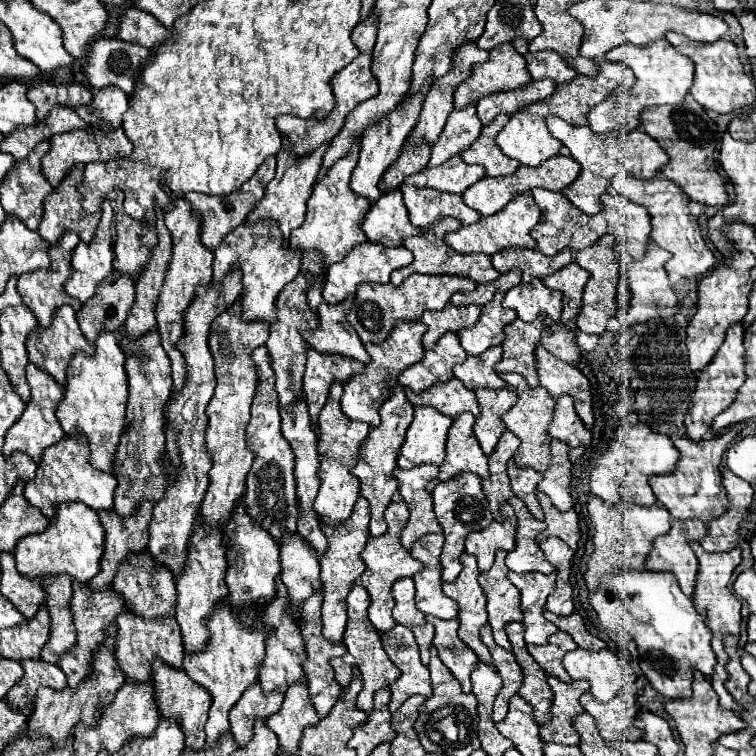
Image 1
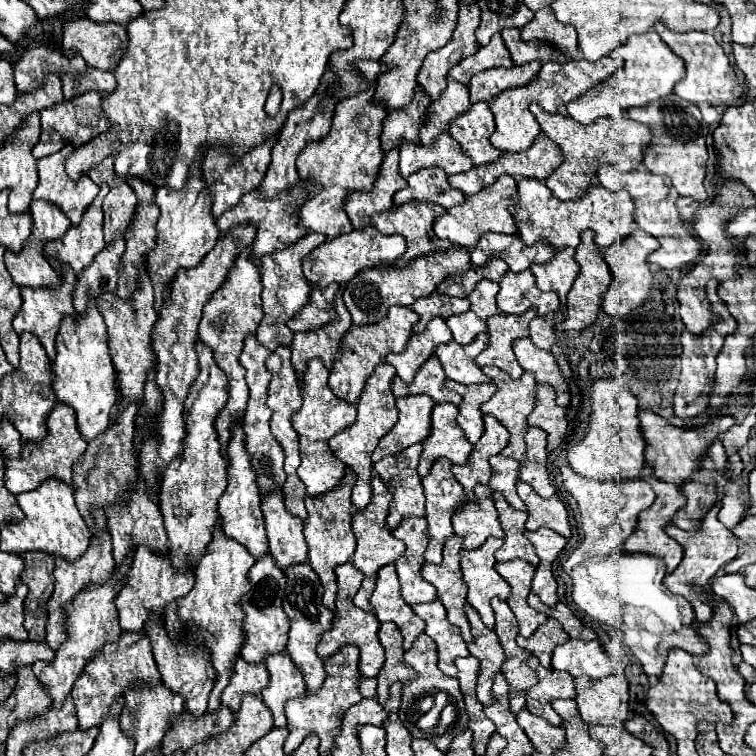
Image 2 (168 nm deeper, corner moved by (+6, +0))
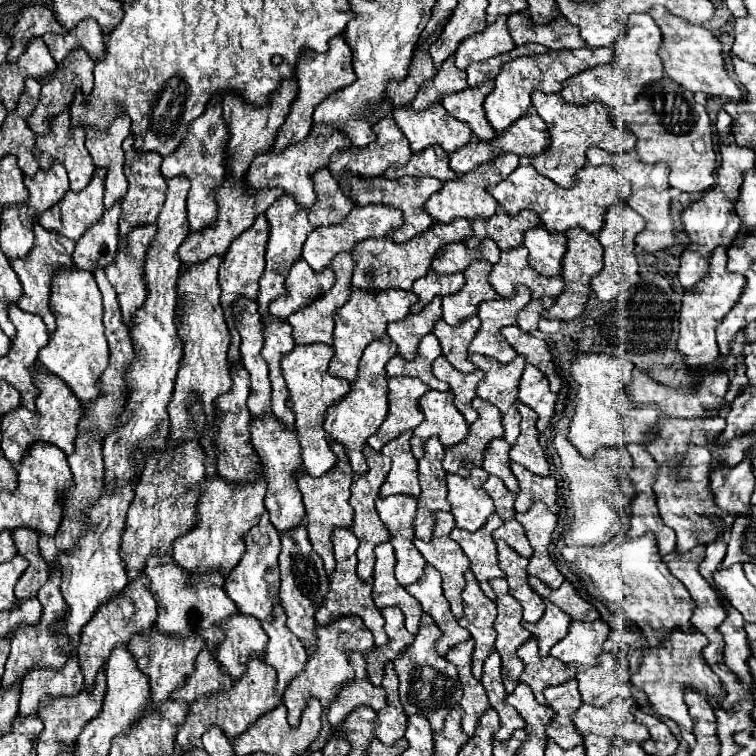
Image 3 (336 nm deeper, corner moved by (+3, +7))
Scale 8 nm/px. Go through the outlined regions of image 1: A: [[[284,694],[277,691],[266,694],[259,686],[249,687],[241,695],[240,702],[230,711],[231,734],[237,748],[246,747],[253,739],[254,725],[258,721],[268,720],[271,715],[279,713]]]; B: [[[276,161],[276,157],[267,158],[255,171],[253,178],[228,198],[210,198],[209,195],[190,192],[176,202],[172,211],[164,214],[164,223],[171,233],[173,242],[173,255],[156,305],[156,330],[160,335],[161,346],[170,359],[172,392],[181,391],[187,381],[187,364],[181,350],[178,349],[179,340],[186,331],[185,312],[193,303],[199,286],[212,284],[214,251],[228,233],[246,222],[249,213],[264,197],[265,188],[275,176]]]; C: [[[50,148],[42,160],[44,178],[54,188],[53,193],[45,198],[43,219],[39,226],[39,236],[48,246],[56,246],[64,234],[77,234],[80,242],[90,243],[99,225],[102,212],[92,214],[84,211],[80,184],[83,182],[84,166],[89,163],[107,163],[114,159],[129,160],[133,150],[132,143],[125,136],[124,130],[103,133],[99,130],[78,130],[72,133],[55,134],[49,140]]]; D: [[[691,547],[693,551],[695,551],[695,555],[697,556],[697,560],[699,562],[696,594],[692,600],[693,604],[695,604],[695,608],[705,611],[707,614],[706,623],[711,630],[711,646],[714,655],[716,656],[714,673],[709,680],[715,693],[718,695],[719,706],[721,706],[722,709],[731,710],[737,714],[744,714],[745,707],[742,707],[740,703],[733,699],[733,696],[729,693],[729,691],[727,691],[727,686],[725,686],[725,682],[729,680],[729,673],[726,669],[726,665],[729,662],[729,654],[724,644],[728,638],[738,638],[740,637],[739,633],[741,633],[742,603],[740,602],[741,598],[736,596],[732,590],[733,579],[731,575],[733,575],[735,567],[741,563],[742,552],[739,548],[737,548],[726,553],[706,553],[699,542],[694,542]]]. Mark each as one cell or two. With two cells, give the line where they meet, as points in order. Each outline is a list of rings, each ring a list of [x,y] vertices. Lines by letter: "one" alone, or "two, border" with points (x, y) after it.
A: one
B: two, border (184, 198), (189, 211), (198, 223), (197, 237), (204, 246), (213, 252)
C: two, border (82, 167), (76, 165), (54, 188)
D: one

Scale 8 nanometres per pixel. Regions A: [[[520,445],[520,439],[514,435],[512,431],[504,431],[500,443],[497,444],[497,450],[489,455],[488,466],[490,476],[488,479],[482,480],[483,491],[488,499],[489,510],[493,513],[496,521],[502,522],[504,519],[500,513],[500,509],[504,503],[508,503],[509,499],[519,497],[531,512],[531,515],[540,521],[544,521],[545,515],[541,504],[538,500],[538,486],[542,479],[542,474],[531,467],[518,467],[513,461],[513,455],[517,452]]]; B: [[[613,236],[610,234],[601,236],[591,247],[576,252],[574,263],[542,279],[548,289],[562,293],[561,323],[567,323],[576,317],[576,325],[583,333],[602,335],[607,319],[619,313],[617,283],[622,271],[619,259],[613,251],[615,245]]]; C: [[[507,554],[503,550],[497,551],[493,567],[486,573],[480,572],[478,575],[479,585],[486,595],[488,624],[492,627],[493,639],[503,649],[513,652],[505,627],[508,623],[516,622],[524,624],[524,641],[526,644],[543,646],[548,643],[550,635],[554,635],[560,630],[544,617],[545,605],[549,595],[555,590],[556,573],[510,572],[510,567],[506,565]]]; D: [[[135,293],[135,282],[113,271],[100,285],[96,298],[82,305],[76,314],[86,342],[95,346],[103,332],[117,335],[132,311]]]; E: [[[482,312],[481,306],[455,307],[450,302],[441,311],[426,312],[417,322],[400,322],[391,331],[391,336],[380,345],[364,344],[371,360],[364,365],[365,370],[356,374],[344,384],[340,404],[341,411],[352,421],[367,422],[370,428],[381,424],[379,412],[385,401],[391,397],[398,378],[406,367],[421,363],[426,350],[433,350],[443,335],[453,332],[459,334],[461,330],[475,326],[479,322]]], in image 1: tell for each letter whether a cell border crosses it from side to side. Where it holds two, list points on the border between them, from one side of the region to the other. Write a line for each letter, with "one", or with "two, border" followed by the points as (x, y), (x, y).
A: two, border (512, 460), (507, 463), (506, 472), (512, 491), (516, 496)
B: two, border (575, 262), (589, 275), (584, 283), (580, 310), (576, 316)
C: two, border (510, 572), (507, 578), (519, 592), (519, 605), (524, 623)
D: one
E: two, border (421, 320), (426, 327), (426, 331), (421, 337), (421, 344), (425, 350)

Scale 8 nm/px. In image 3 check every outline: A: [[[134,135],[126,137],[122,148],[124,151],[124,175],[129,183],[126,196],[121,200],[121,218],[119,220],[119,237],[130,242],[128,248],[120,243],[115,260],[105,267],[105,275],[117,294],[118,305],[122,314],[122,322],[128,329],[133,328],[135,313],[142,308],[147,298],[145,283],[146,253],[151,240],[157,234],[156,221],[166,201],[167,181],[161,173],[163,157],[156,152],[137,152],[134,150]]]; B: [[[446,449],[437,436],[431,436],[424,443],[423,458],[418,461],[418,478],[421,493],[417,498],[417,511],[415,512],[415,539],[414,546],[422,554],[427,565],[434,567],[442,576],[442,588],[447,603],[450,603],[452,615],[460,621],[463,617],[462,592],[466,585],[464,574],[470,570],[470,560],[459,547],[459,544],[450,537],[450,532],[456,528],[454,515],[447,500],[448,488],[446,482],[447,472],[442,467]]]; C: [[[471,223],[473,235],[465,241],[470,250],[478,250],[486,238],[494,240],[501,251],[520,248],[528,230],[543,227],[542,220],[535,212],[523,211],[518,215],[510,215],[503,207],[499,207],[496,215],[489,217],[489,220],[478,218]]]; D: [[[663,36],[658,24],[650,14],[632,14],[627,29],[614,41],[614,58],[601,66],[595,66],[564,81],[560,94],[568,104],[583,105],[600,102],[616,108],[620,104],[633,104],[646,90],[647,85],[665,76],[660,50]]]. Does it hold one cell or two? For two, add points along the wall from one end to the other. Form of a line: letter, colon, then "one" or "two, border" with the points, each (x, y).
A: two, border (154, 225), (138, 226), (125, 239)
B: two, border (449, 512), (441, 510), (434, 515), (434, 526), (429, 540), (415, 538)
C: one
D: one

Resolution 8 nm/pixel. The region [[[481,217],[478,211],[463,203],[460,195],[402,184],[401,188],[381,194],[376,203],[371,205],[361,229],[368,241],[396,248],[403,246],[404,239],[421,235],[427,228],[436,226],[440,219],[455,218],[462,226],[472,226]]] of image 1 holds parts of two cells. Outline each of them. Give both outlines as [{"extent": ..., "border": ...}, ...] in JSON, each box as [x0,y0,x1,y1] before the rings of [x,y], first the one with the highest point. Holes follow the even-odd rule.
[{"extent":[402,184,482,229],"border":[[[402,184],[404,205],[409,210],[411,224],[419,229],[436,226],[440,219],[455,218],[462,226],[472,226],[482,215],[463,203],[462,196]]]},{"extent":[361,188,423,247],"border":[[[400,188],[381,194],[361,225],[368,241],[385,247],[402,247],[404,239],[423,234],[411,224]]]}]

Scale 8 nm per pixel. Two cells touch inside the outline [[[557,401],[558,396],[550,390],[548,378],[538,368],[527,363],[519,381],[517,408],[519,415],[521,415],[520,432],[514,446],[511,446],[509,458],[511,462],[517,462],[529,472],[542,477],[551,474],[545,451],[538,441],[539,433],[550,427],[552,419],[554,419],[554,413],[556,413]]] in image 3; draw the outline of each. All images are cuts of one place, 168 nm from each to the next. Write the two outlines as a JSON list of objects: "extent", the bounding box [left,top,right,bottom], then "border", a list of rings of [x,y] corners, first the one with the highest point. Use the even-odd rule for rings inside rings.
[{"extent":[518,363,558,433],"border":[[[530,363],[524,367],[519,381],[518,401],[538,414],[536,428],[539,433],[550,427],[556,413],[558,396],[550,390],[549,380],[543,372]]]},{"extent":[509,401,550,476],"border":[[[517,401],[521,415],[520,432],[514,446],[511,446],[509,458],[511,462],[521,464],[523,468],[538,476],[550,476],[550,466],[544,449],[540,446],[539,431],[536,428],[538,414],[523,402]]]}]

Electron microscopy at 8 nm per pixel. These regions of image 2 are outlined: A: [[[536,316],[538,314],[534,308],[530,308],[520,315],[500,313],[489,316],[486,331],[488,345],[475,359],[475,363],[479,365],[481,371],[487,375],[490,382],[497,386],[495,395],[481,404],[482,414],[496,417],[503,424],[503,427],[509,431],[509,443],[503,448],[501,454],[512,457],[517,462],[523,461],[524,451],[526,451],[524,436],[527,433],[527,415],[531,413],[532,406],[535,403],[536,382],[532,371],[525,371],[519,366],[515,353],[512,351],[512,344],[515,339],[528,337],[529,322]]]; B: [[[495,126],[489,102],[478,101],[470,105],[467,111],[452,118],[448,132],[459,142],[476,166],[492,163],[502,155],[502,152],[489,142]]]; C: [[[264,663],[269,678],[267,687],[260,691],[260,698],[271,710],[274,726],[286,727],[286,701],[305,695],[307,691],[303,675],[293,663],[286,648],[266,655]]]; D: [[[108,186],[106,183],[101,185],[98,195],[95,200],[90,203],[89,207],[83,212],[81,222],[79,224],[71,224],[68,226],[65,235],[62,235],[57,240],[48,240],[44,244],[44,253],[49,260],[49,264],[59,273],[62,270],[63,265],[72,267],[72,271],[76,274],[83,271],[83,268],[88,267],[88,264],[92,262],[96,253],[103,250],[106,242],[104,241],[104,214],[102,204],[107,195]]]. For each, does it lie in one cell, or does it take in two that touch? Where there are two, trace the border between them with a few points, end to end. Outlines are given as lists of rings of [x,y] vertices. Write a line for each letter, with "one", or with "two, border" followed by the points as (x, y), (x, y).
A: two, border (480, 368), (483, 365), (494, 365), (515, 378), (519, 377), (523, 369)
B: one
C: one
D: one

